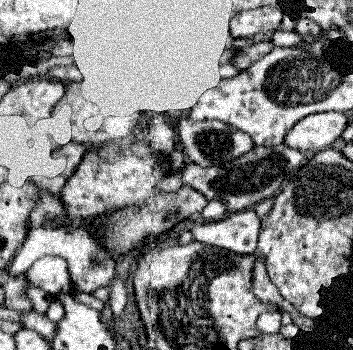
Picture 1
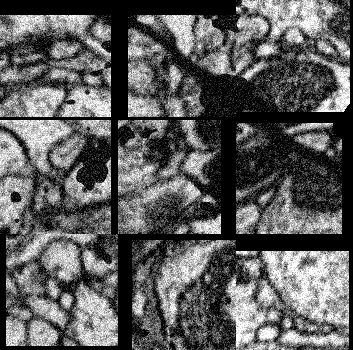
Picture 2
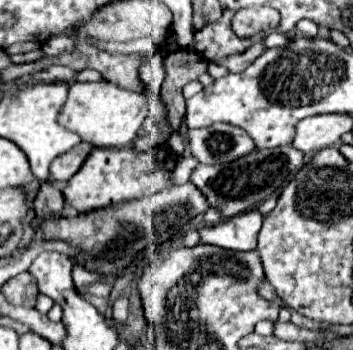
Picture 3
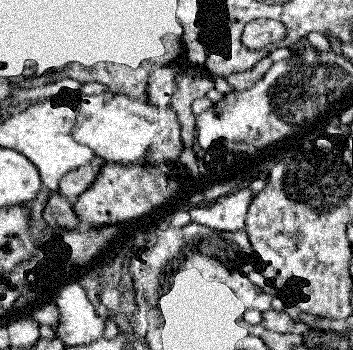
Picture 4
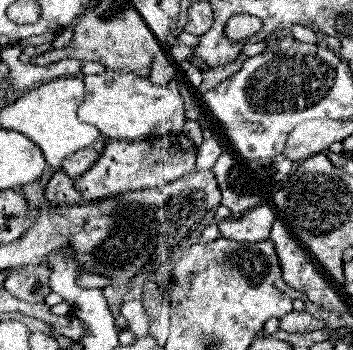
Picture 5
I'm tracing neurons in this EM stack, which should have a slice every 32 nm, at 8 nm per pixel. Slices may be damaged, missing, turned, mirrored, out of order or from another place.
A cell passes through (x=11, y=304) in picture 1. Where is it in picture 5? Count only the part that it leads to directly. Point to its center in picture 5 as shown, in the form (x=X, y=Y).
(x=29, y=283)

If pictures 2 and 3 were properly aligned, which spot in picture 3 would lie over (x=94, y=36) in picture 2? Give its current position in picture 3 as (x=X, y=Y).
(x=94, y=33)

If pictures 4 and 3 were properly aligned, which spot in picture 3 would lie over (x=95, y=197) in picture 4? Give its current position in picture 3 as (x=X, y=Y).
(x=84, y=181)

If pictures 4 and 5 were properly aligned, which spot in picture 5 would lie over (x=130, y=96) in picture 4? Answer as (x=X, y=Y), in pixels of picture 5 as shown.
(x=132, y=77)

